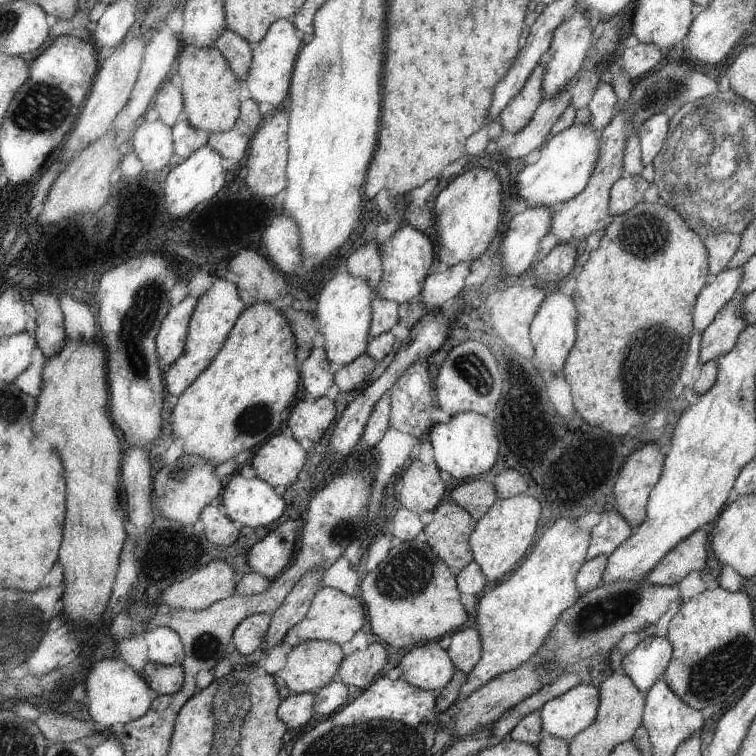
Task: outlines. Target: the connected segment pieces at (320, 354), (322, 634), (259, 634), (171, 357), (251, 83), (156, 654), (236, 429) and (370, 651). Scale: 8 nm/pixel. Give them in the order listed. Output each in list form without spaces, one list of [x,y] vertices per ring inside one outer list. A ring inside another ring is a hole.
[[[316,334],[312,342],[314,346],[312,346],[310,356],[302,364],[302,391],[312,395],[314,399],[323,398],[327,395],[332,396],[335,392],[334,372],[330,370],[330,362],[324,352],[324,338]]]
[[[322,587],[316,594],[307,617],[295,625],[283,643],[287,643],[292,649],[306,641],[328,641],[341,645],[350,640],[362,628],[362,624],[364,624],[364,608],[356,598],[346,596],[340,590],[331,587]]]
[[[270,613],[254,614],[235,630],[231,643],[240,654],[250,655],[260,648],[270,625]]]
[[[186,296],[179,304],[173,306],[171,313],[164,318],[156,338],[160,366],[166,371],[184,351],[184,344],[189,321],[194,311],[196,300]]]
[[[281,19],[268,30],[267,37],[252,46],[252,62],[248,76],[244,80],[245,97],[256,103],[265,102],[275,109],[290,97],[291,79],[295,71],[295,63],[302,49],[302,38],[298,36],[298,28],[291,19]]]
[[[150,627],[144,633],[148,661],[160,666],[181,665],[185,648],[178,634],[169,627]]]
[[[257,303],[247,306],[215,361],[180,394],[178,404],[170,410],[172,436],[181,440],[183,454],[200,456],[215,466],[230,461],[238,452],[254,446],[258,448],[258,444],[267,442],[274,435],[291,414],[298,386],[300,372],[296,368],[296,340],[288,320],[278,310],[278,305]]]
[[[370,644],[366,650],[356,650],[344,658],[335,680],[357,690],[366,690],[386,666],[387,660],[388,652],[382,644]]]

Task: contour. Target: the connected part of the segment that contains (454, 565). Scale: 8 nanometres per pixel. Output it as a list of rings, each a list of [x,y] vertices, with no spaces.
[[[452,501],[439,505],[433,513],[434,520],[423,529],[425,543],[458,575],[473,562],[469,537],[476,521]]]

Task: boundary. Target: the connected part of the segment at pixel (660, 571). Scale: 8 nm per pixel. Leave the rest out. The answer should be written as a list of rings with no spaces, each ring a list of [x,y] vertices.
[[[696,530],[684,538],[644,581],[652,585],[678,585],[688,574],[702,572],[708,562],[708,532]]]

